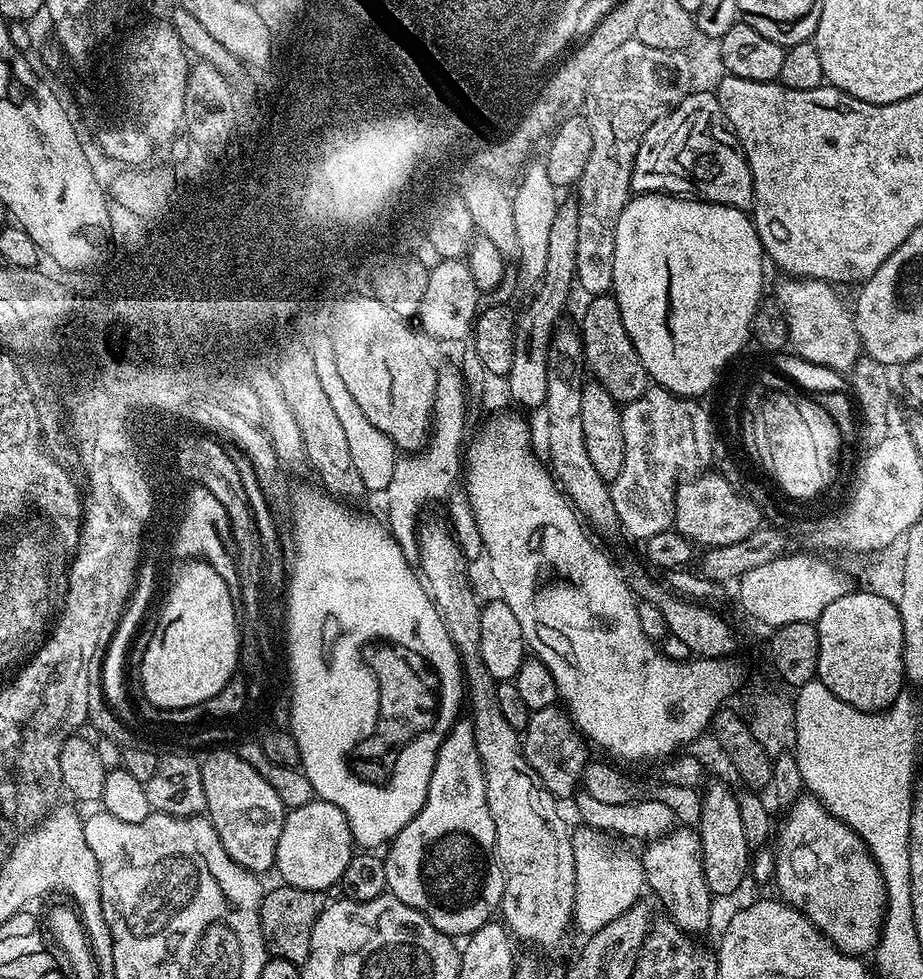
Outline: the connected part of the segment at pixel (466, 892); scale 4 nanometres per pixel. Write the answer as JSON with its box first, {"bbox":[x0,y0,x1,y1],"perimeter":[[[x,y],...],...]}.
{"bbox":[384,719,504,938],"perimeter":[[[457,719],[449,727],[448,735],[434,756],[424,805],[387,845],[384,865],[390,895],[418,910],[450,937],[467,938],[497,915],[504,889],[504,872],[496,858],[494,818],[490,818],[490,806],[486,802],[486,778],[471,719]]]}

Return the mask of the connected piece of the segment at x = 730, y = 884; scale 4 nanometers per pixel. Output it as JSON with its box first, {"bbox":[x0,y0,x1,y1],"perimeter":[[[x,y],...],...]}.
{"bbox":[698,784,750,898],"perimeter":[[[716,784],[708,793],[703,793],[702,799],[704,805],[698,831],[704,855],[704,873],[713,897],[720,898],[738,891],[744,876],[746,880],[750,872],[750,849],[747,846],[745,831],[742,830],[735,791],[724,784]]]}

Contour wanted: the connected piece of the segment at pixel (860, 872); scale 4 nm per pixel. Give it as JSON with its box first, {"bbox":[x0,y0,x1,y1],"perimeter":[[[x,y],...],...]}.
{"bbox":[774,794,888,954],"perimeter":[[[811,794],[801,795],[787,809],[784,825],[780,828],[774,851],[776,875],[774,885],[784,903],[800,909],[804,916],[824,933],[842,952],[849,954],[871,953],[880,942],[884,926],[884,908],[888,904],[886,886],[882,874],[870,854],[870,850],[849,826],[827,811],[824,805]]]}

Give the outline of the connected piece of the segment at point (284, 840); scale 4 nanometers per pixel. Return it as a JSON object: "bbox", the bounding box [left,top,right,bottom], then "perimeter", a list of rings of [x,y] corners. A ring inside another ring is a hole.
{"bbox":[275,798,354,892],"perimeter":[[[319,798],[306,802],[306,806],[291,809],[284,817],[282,838],[278,840],[275,871],[280,871],[280,880],[285,884],[324,892],[328,887],[339,885],[342,870],[350,866],[350,858],[354,854],[354,841],[350,822],[346,822],[346,814]]]}

